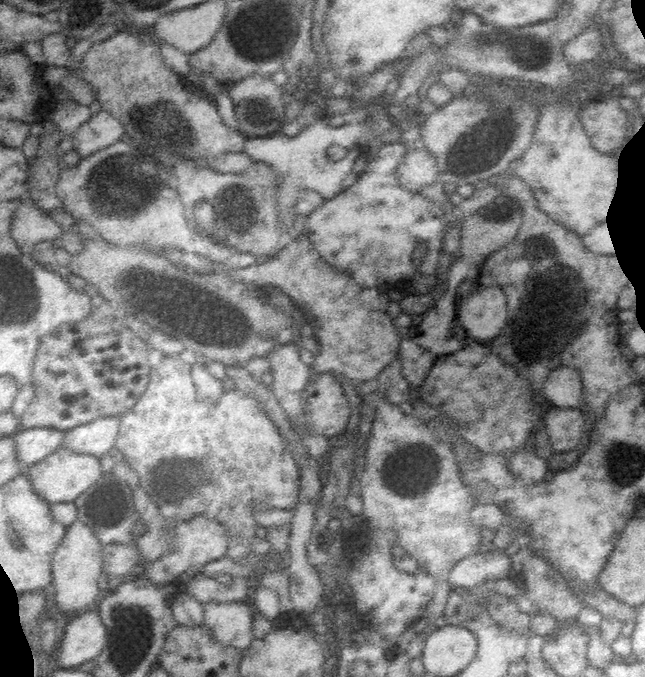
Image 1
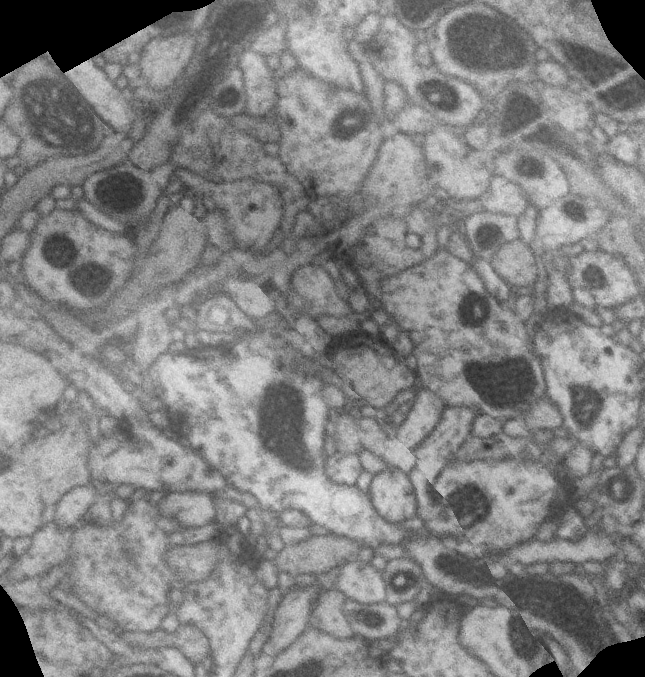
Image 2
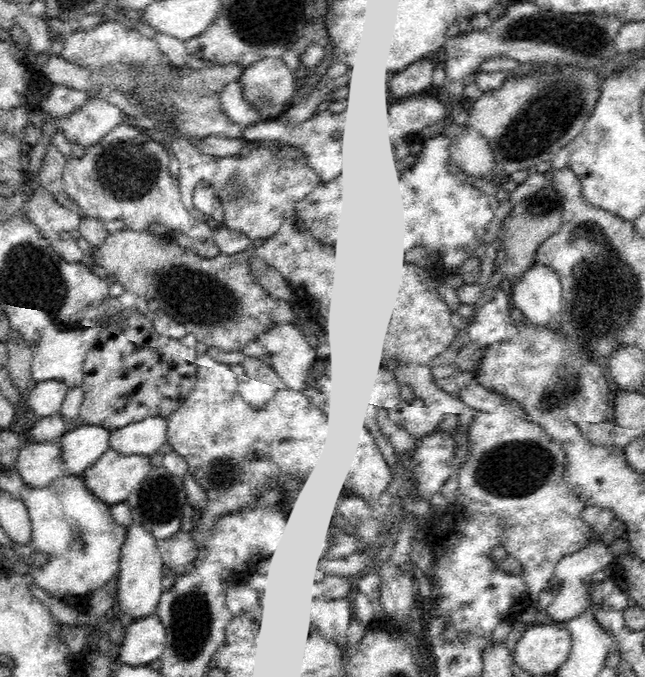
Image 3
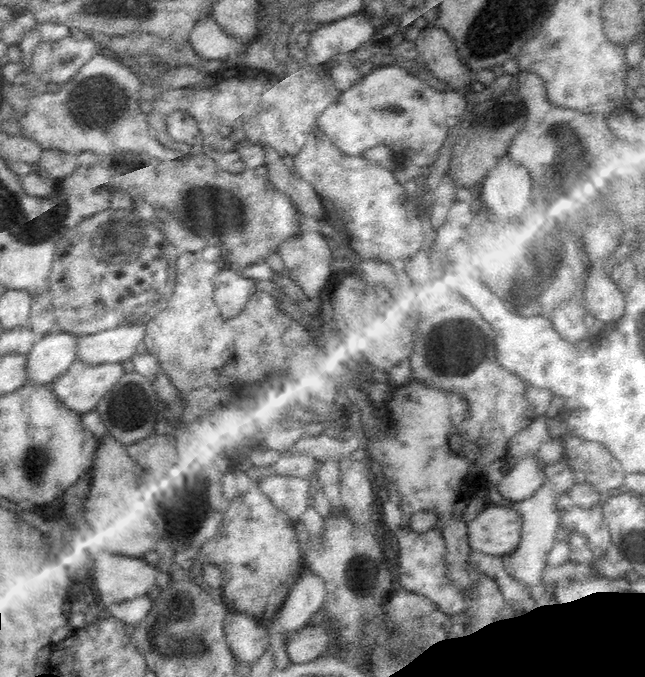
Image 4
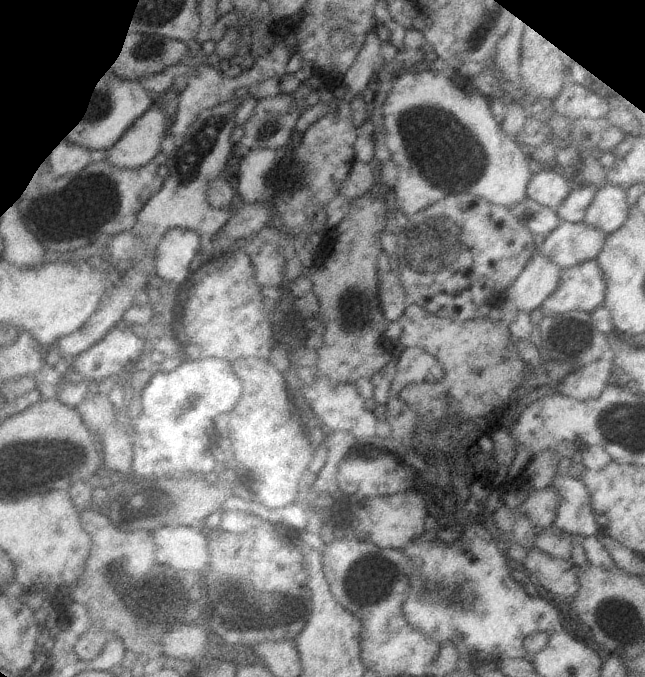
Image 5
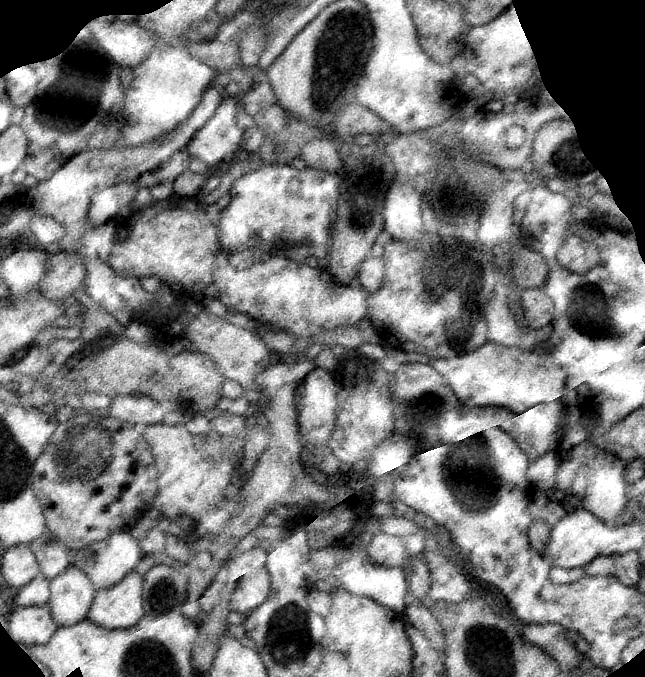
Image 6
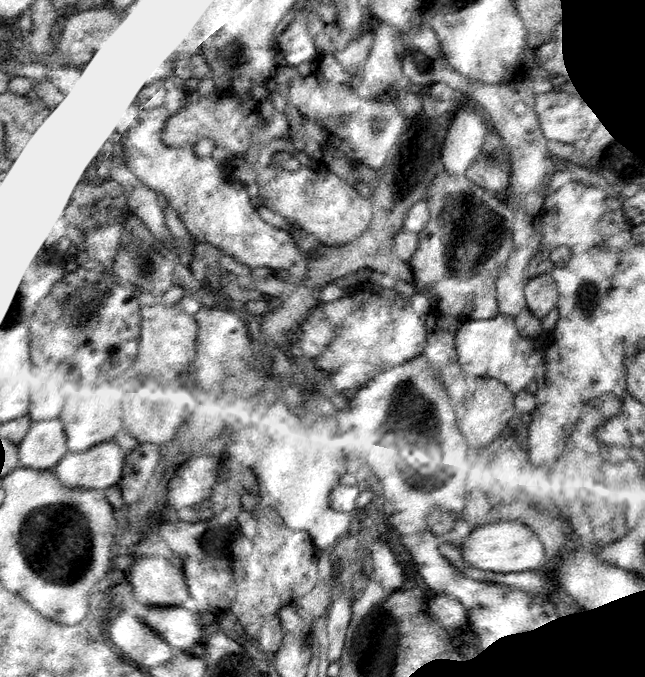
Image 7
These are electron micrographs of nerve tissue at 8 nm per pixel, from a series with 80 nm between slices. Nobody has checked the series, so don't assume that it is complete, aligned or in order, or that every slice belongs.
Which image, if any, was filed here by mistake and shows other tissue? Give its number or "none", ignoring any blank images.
2

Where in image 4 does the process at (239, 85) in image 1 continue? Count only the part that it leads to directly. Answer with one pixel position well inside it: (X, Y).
(237, 10)

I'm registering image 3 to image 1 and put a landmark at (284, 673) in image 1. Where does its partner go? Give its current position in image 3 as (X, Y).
(378, 673)

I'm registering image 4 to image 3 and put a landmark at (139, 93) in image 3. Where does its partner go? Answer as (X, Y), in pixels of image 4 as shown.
(115, 28)

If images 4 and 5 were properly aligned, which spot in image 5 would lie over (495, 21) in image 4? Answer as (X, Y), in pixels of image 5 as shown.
(52, 455)

